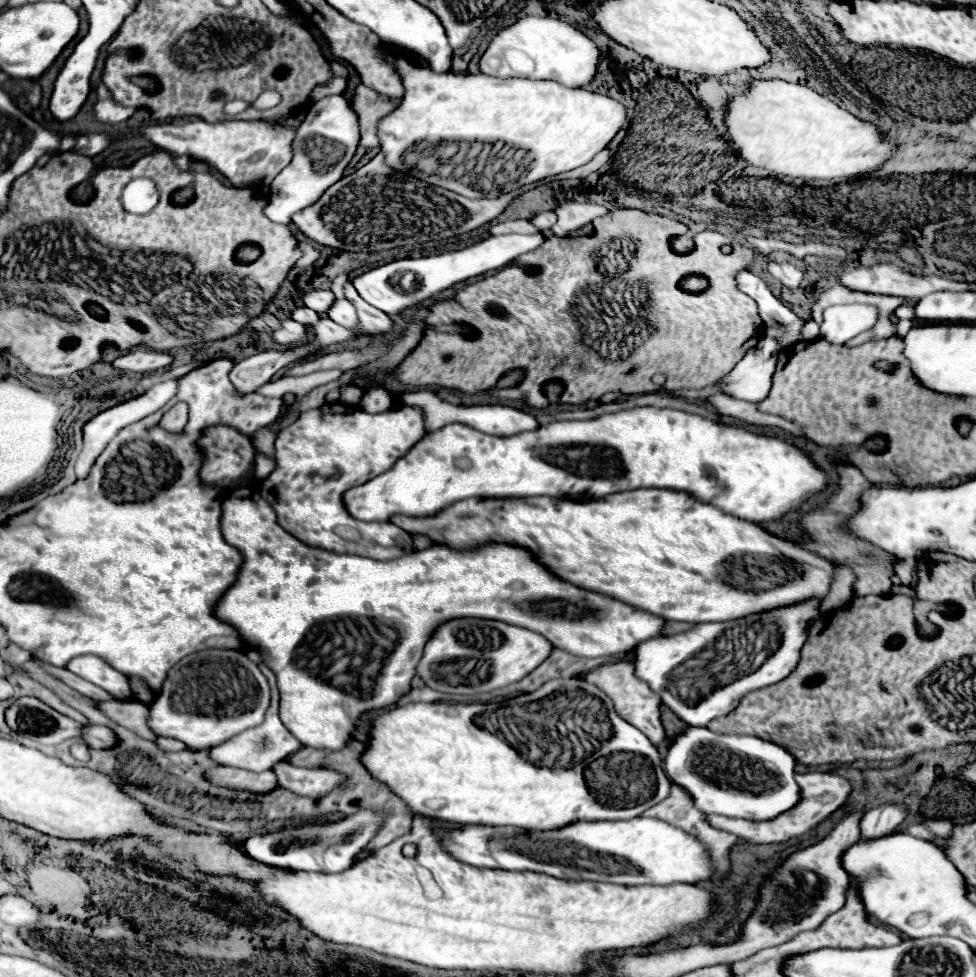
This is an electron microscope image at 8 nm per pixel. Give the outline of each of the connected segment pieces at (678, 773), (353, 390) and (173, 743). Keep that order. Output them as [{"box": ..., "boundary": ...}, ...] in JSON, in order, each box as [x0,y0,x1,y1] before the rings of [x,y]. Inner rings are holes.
[{"box":[664,726,798,820],"boundary":[[[704,726],[686,728],[678,734],[664,758],[668,780],[688,790],[700,812],[746,820],[770,820],[798,802],[794,766],[794,756],[774,742],[756,736],[718,734]]]},{"box":[342,384,362,406],"boundary":[[[346,384],[346,386],[342,386],[342,402],[346,402],[346,404],[352,404],[352,406],[356,406],[358,404],[358,398],[360,398],[360,394],[362,394],[362,388],[358,388],[358,386],[350,386],[350,384]]]},{"box":[156,738,186,752],"boundary":[[[158,738],[156,740],[156,744],[162,748],[162,750],[166,750],[166,752],[174,752],[174,750],[184,750],[186,748],[186,744],[184,742],[180,742],[180,740],[174,740],[174,738]]]}]

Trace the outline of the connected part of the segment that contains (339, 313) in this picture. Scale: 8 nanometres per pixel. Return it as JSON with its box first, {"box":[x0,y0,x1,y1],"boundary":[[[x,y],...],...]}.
{"box":[328,298,359,330],"boundary":[[[340,298],[332,304],[332,308],[328,310],[328,318],[346,330],[354,330],[359,323],[354,306],[346,298]]]}

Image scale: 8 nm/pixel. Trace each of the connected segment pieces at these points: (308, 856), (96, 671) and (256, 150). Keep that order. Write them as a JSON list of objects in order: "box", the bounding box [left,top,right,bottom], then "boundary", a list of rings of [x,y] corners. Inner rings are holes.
[{"box":[246,812,378,872],"boundary":[[[358,812],[358,816],[350,816],[346,820],[338,820],[332,824],[308,824],[302,828],[254,834],[246,840],[246,852],[250,858],[290,870],[304,872],[342,872],[354,864],[354,858],[366,846],[366,840],[374,836],[378,830],[378,816],[374,812]]]},{"box":[66,656,130,700],"boundary":[[[78,656],[74,660],[70,660],[70,664],[66,666],[70,672],[78,674],[80,678],[108,690],[110,694],[118,696],[120,700],[128,700],[130,698],[130,688],[126,688],[126,676],[122,672],[116,672],[114,668],[110,668],[104,660],[98,660],[98,656]]]},{"box":[142,120,294,188],"boundary":[[[204,120],[184,122],[184,124],[154,124],[142,128],[142,134],[156,144],[158,148],[170,152],[172,156],[190,156],[192,160],[206,162],[220,170],[234,186],[238,188],[254,188],[258,184],[270,184],[282,168],[286,168],[292,160],[292,138],[294,130],[274,128],[260,120],[228,120],[208,124]]]}]

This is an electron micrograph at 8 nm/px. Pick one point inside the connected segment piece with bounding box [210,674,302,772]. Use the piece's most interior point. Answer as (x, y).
(258, 749)

